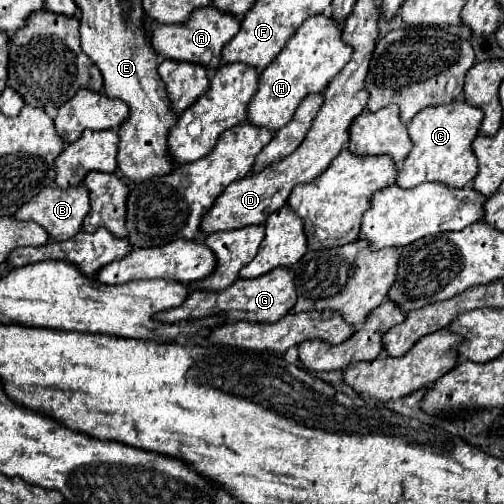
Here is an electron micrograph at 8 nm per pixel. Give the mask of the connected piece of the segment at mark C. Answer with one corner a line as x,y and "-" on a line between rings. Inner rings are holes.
457,99
447,105
427,107
421,113
417,113
409,123
409,135
415,147
399,167
397,185
405,189
427,181
445,183
451,187
469,185
479,171
471,143
479,133
481,121
483,121
483,109
477,109
475,105
465,103
463,99

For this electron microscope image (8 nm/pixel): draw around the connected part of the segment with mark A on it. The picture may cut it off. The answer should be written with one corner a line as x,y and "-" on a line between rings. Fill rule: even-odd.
201,7
197,11
193,11
191,19
187,23
177,23
177,25
157,25
153,31
153,41
151,47
157,55
163,57
171,57
177,61
191,61
191,63
199,63
207,68
217,69
221,65
221,49
239,33
241,29
241,19
225,13
225,11
217,11
217,7

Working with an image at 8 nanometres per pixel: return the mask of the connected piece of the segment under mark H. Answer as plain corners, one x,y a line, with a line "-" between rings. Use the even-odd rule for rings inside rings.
323,13
309,17
287,41
279,57
273,59
273,63
261,73
261,83
249,103
247,119
253,125
273,131
285,127
293,119
299,103
309,93
321,93
329,85
329,81
349,63
351,47
341,39
341,33
341,23
333,17
327,17

